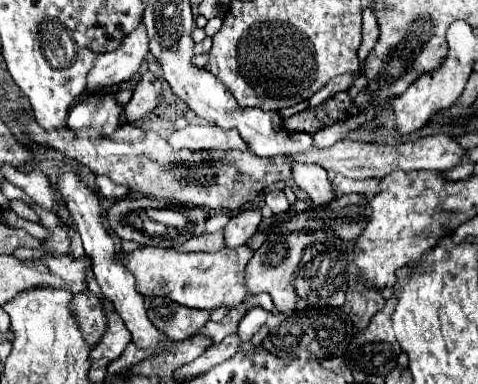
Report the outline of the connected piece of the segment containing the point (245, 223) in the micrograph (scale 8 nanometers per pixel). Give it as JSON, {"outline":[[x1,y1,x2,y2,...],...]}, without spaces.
{"outline":[[261,209,241,211,239,215,231,217,231,221,225,227,225,247,235,249,245,245,247,239,257,233,259,223,261,223]]}

